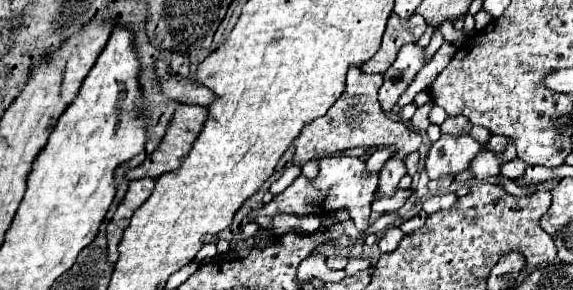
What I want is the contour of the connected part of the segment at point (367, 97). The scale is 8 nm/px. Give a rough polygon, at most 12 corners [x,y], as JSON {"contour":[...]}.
{"contour":[[349,70],[345,94],[295,140],[293,164],[393,144],[375,196],[407,174],[421,136],[381,110],[381,74]]}

